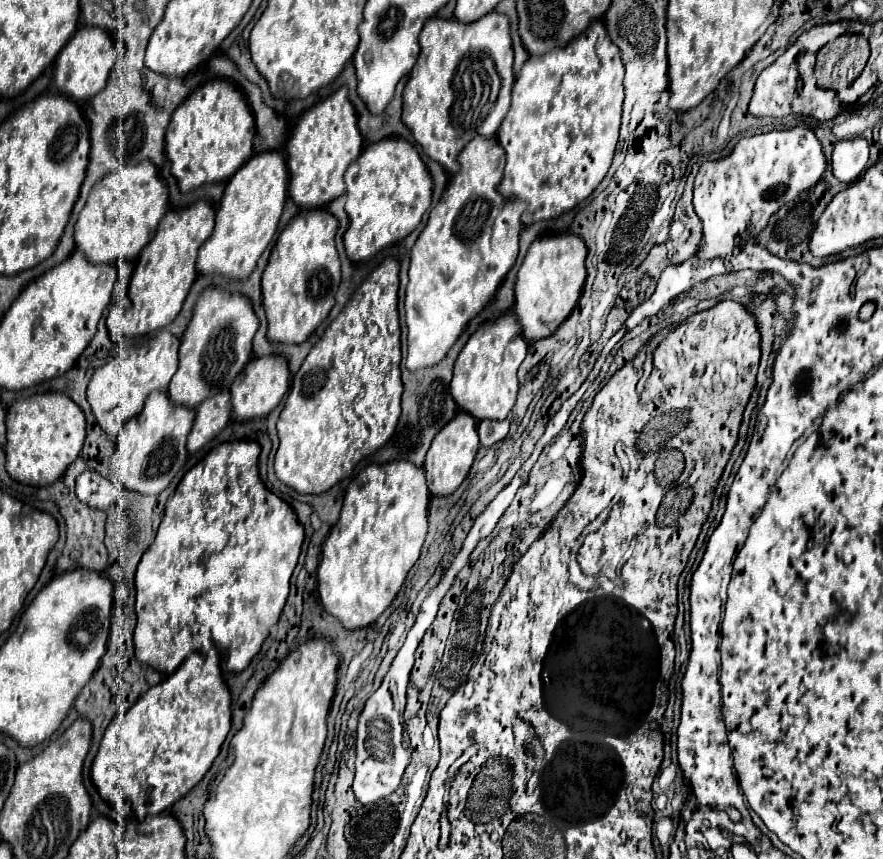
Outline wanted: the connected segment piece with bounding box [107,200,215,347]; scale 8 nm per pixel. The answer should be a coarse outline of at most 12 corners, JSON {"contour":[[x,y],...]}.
{"contour":[[169,210],[143,248],[131,306],[112,304],[115,344],[165,328],[197,278],[215,210]]}

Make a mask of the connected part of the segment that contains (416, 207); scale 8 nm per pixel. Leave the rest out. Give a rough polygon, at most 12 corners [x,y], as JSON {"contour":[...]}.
{"contour":[[403,138],[345,172],[347,258],[409,236],[433,178]]}

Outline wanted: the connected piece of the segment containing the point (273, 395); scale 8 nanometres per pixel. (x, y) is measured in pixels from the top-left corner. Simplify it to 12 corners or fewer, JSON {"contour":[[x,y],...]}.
{"contour":[[283,356],[253,358],[231,386],[233,418],[267,416],[289,390]]}

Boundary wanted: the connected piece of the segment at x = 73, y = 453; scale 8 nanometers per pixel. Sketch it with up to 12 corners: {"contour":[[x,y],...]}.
{"contour":[[65,394],[7,410],[7,472],[59,480],[81,454],[83,410]]}

